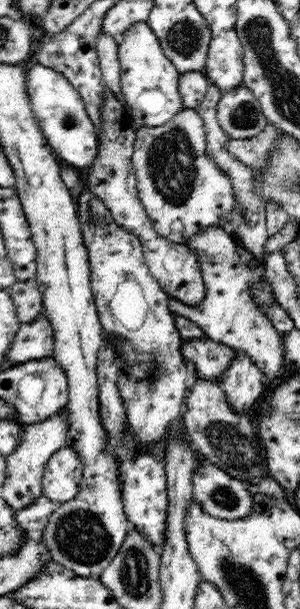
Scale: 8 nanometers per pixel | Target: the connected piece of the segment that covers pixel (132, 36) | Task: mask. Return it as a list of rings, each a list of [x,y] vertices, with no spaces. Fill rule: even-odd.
[[[137,22],[123,32],[118,40],[118,55],[121,69],[121,94],[127,103],[133,129],[163,126],[179,110],[183,110],[183,101],[178,89],[179,77],[182,74],[166,57],[158,38],[146,22]]]

